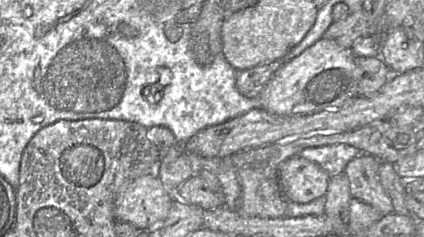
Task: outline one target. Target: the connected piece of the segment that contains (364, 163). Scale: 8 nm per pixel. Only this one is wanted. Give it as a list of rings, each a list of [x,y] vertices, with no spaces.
[[[360,153],[347,164],[345,174],[353,198],[377,209],[382,215],[389,215],[394,213],[394,208],[380,181],[380,163],[376,157]]]

